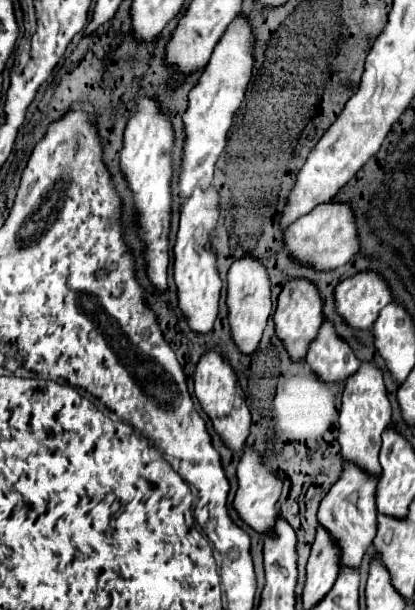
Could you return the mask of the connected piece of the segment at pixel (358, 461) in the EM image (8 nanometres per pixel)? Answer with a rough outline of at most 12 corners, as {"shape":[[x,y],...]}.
{"shape":[[362,363],[340,409],[342,459],[380,473],[390,423],[382,371]]}

